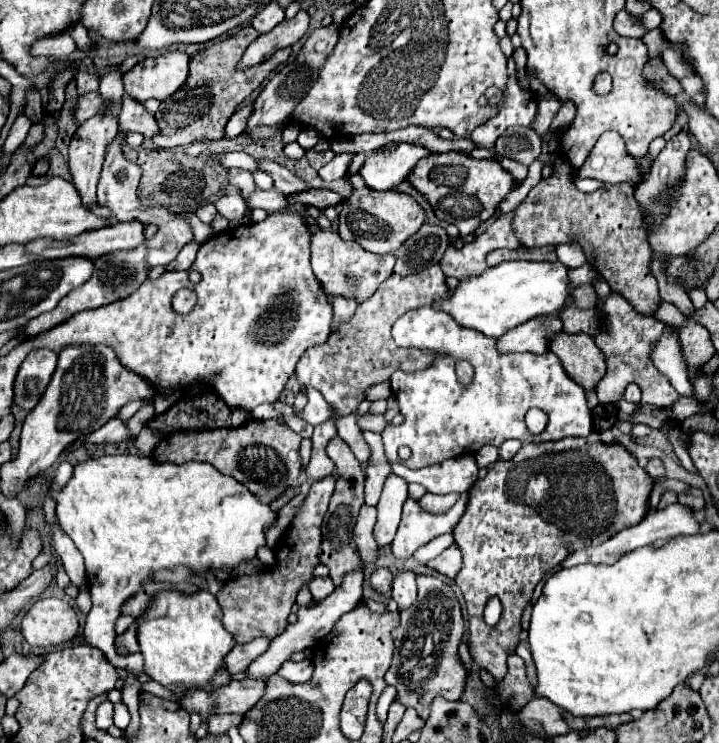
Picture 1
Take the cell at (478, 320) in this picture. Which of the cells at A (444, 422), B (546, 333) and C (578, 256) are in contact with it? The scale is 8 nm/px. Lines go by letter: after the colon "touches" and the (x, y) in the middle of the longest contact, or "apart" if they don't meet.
A: touches (463, 325)
B: touches (527, 321)
C: touches (564, 263)

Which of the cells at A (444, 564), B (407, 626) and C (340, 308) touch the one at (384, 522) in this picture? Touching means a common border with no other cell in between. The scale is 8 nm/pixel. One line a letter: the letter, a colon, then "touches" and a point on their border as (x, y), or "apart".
A: apart
B: apart
C: apart

